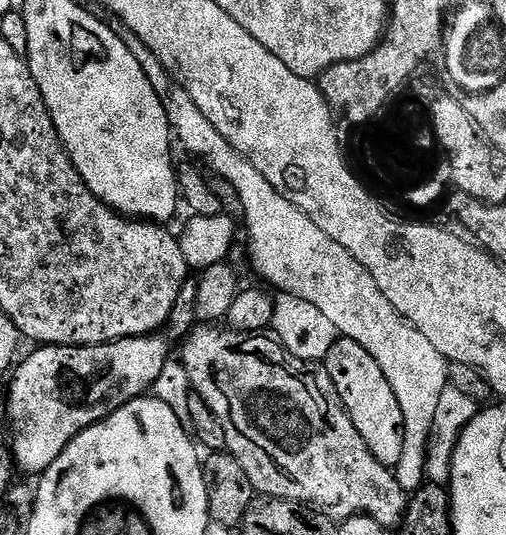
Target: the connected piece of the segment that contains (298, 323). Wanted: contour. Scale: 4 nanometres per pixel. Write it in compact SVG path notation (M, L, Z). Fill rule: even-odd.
M124 27L118 34L158 92L164 111L170 117L177 144L179 141L192 156L202 157L201 164L211 174L219 173L238 192L238 201L246 216L246 233L250 236L249 268L254 268L267 281L267 286L275 285L280 292L294 296L277 298L274 311L277 340L286 346L287 351L305 361L322 363L341 334L360 343L360 347L380 363L380 371L384 371L392 391L396 391L400 415L404 415L404 452L400 454L400 463L393 466L394 477L402 489L419 489L426 481L426 452L432 422L436 419L440 395L450 379L446 357L440 355L440 351L436 351L436 347L432 347L416 327L409 325L392 303L388 303L380 287L376 287L376 279L368 275L363 265L356 263L356 259L352 259L336 239L328 239L328 235L324 235L324 231L316 227L300 207L280 195L276 187L272 187L272 183L252 167L249 159L240 155L240 151L236 151L236 147L232 147L232 143L224 139L224 135L220 135L204 115L200 115L200 107L191 103L188 91L176 87L160 59L152 55L134 32Z

